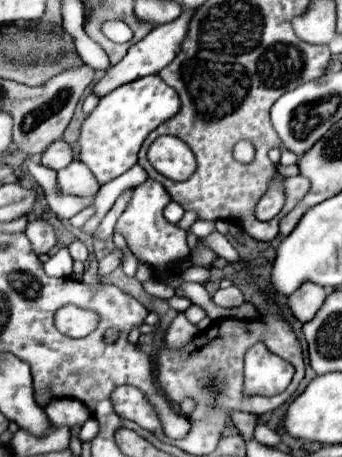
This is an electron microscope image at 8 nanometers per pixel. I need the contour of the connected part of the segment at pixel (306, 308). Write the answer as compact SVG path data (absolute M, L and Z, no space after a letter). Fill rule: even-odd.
M303 284L295 294L289 296L287 306L291 310L291 314L299 320L299 322L309 322L315 312L321 308L323 300L325 300L325 290L321 286L315 284Z

